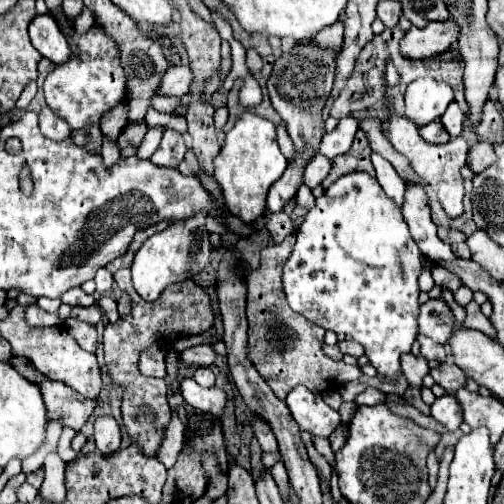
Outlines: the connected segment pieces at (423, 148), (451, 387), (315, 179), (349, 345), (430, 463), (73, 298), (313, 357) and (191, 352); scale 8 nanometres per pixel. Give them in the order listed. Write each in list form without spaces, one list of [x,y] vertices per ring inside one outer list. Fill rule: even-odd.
[[[395,116],[389,122],[389,130],[385,132],[387,140],[393,144],[393,148],[397,152],[401,152],[403,156],[409,158],[413,170],[423,178],[423,182],[427,182],[439,196],[439,202],[443,206],[443,210],[447,212],[447,216],[455,218],[463,214],[463,178],[461,178],[461,166],[465,164],[467,158],[467,142],[459,136],[459,138],[451,138],[447,144],[443,146],[431,146],[427,142],[423,142],[423,138],[419,136],[419,128],[403,118],[403,116]]]
[[[449,362],[439,364],[439,366],[433,368],[429,374],[431,374],[431,376],[435,378],[435,382],[437,382],[439,386],[443,386],[449,394],[455,394],[459,388],[465,388],[465,384],[467,384],[467,376],[463,374],[463,370],[459,372],[459,366],[449,364]]]
[[[317,152],[315,158],[309,162],[309,166],[307,166],[307,170],[305,170],[305,176],[303,176],[305,184],[307,184],[309,188],[319,186],[319,184],[325,180],[325,176],[329,174],[329,168],[331,168],[331,160],[329,160],[329,158],[323,158],[323,154]]]
[[[343,340],[343,342],[339,342],[337,346],[341,348],[343,354],[351,354],[351,356],[355,356],[355,358],[363,356],[363,346],[359,346],[359,344],[353,342],[353,340]]]
[[[434,452],[428,454],[427,457],[427,468],[428,468],[428,482],[431,487],[436,487],[437,479],[438,479],[438,472],[439,472],[439,461]]]
[[[71,288],[71,290],[67,290],[67,294],[63,294],[61,302],[69,304],[69,306],[93,306],[95,298],[85,294],[81,288]]]
[[[287,236],[281,244],[269,244],[261,250],[261,266],[247,274],[247,320],[249,320],[249,354],[251,362],[279,400],[299,384],[307,386],[311,392],[331,392],[339,390],[343,384],[357,380],[361,376],[359,366],[349,366],[343,360],[335,362],[323,352],[325,330],[315,322],[307,322],[301,314],[295,314],[285,300],[281,274],[283,264],[291,256],[295,236]]]
[[[197,344],[179,352],[179,360],[187,366],[211,366],[215,362],[215,352],[209,344]]]

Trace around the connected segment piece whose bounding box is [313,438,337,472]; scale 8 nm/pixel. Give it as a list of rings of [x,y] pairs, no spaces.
[[[313,438],[313,446],[327,458],[327,462],[333,466],[333,472],[337,472],[337,468],[335,468],[335,452],[331,450],[327,438]]]

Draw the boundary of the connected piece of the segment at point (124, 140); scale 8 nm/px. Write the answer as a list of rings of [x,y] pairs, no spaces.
[[[141,122],[141,124],[129,124],[123,134],[119,136],[119,148],[127,148],[127,146],[139,146],[143,136],[147,132],[147,126]]]

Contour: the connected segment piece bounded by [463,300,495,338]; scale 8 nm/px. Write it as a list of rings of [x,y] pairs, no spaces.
[[[472,300],[466,307],[466,318],[465,326],[469,326],[469,328],[477,328],[477,330],[481,330],[481,332],[485,332],[487,336],[491,336],[491,338],[495,338],[495,328],[493,328],[493,324],[491,324],[491,320],[485,316],[481,310],[480,305],[477,304],[474,300]]]

